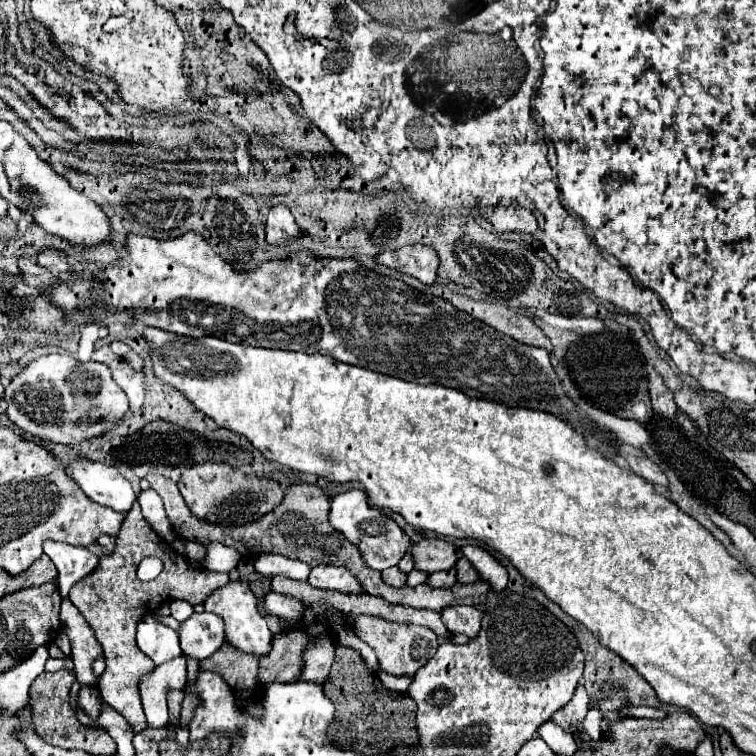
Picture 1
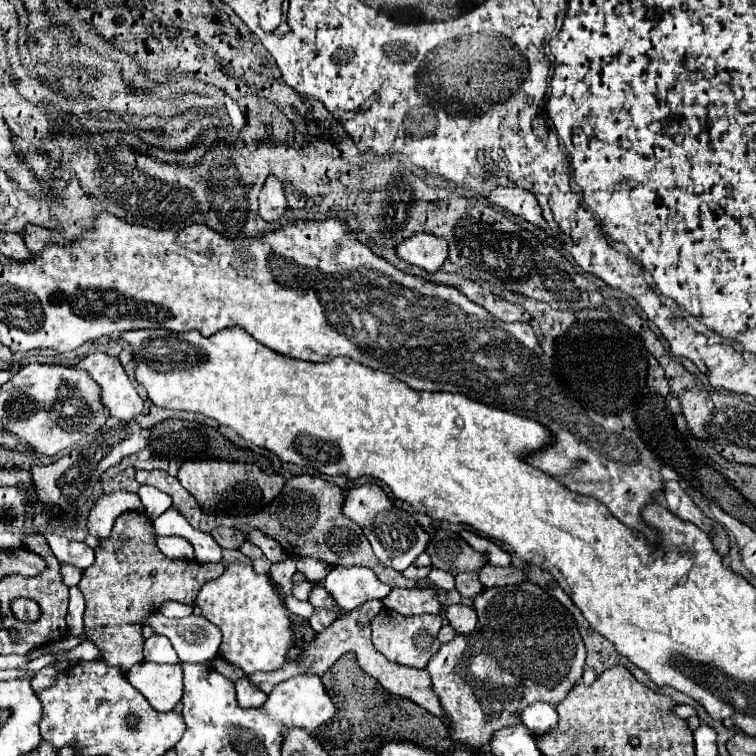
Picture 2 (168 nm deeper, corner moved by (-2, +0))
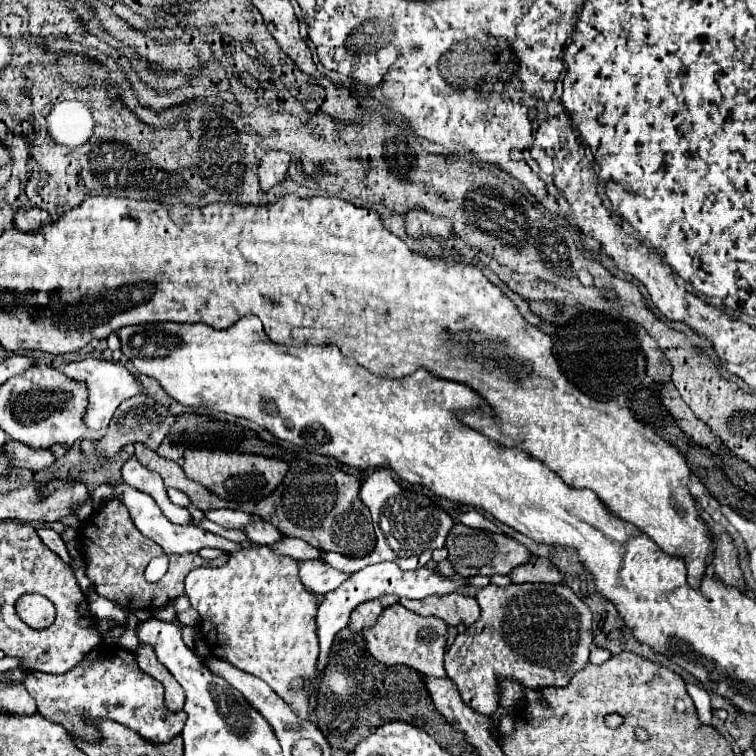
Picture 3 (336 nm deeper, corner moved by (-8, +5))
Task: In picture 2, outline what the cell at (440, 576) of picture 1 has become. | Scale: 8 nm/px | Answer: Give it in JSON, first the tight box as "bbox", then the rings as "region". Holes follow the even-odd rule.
{"bbox":[456,572,484,596],"region":[[[462,572],[456,576],[456,590],[460,592],[460,596],[476,596],[484,590],[484,586],[480,584],[480,578],[476,572]]]}

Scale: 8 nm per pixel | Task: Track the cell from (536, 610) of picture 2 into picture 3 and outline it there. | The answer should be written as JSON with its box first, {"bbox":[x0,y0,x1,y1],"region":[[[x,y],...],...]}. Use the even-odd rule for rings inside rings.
{"bbox":[444,583,592,717],"region":[[[522,583],[522,585],[488,585],[476,593],[476,601],[482,609],[480,619],[470,625],[464,633],[456,635],[454,643],[444,655],[446,675],[458,687],[462,701],[482,713],[492,717],[500,703],[500,683],[504,679],[514,679],[526,689],[548,689],[566,687],[576,671],[588,665],[588,651],[592,645],[592,613],[590,609],[572,593],[566,585],[552,583]]]}

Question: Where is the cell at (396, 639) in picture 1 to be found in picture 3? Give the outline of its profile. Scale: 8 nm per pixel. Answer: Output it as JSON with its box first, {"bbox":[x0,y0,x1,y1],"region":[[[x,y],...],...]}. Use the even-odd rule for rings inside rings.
{"bbox":[364,603,448,677],"region":[[[396,603],[386,607],[380,619],[376,621],[376,625],[364,631],[364,639],[366,639],[368,651],[386,665],[406,665],[424,675],[446,677],[446,671],[442,667],[442,657],[446,651],[448,625],[440,617],[424,617]]]}

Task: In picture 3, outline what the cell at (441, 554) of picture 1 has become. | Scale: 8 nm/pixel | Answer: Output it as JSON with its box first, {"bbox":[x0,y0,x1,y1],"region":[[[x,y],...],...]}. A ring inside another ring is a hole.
{"bbox":[446,523,530,577],"region":[[[456,523],[448,537],[446,537],[446,549],[448,549],[448,561],[452,563],[454,571],[460,577],[472,577],[472,575],[506,575],[512,571],[512,567],[526,563],[530,557],[530,551],[520,545],[518,541],[502,535],[502,533],[486,533],[486,531],[474,531],[462,523]]]}

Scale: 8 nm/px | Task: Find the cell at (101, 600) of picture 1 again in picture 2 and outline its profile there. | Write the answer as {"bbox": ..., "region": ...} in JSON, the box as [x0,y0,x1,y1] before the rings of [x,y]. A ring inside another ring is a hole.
{"bbox":[78,512,224,672],"region":[[[124,512],[116,518],[108,538],[100,540],[96,548],[96,560],[84,570],[78,588],[86,600],[84,626],[90,640],[100,648],[102,658],[128,672],[134,664],[144,660],[142,656],[142,628],[140,622],[160,608],[166,600],[192,604],[200,584],[216,580],[224,572],[224,564],[200,564],[196,560],[168,560],[156,548],[146,518]],[[156,570],[156,576],[150,572]]]}

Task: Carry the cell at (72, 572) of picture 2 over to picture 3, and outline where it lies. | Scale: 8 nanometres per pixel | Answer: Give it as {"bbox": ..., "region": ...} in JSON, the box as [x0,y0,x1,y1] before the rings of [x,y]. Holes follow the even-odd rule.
{"bbox":[38,527,72,565],"region":[[[42,527],[42,529],[38,529],[38,535],[42,537],[42,541],[44,541],[66,565],[72,563],[72,557],[70,557],[70,553],[68,553],[66,543],[64,543],[64,539],[62,539],[60,533],[56,533],[56,531],[50,529],[50,527]]]}

